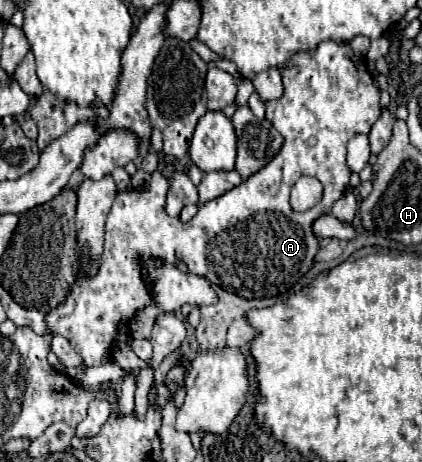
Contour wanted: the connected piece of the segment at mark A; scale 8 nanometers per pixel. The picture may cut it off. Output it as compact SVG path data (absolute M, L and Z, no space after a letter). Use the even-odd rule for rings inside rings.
M324 41L310 53L296 53L292 57L292 65L282 69L282 81L284 95L266 103L266 119L284 137L280 153L276 153L264 169L256 171L228 193L200 205L198 213L188 223L182 223L178 217L168 217L164 205L170 181L160 171L152 173L148 189L130 189L116 195L106 219L106 243L98 273L90 279L76 279L66 303L46 313L48 329L66 337L84 359L86 367L106 363L110 359L118 321L132 319L136 311L150 305L150 293L140 275L136 257L160 257L168 263L184 261L190 273L206 277L212 285L228 289L228 293L236 293L244 299L276 297L286 293L302 275L310 271L318 253L318 237L312 233L312 221L324 213L330 213L332 205L344 195L350 179L350 169L346 165L346 143L360 133L370 133L370 127L380 117L380 91L366 69L364 57L356 55L348 43L336 41ZM302 175L314 175L324 185L324 197L316 207L296 213L290 207L290 189Z

